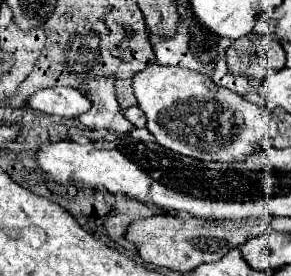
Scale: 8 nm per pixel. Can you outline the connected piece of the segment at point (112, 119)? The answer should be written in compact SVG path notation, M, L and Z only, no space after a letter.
M112 77L92 79L88 81L88 85L84 85L84 91L92 99L92 109L80 117L82 125L86 125L92 131L106 129L120 135L132 131L130 121L124 117L122 109L118 107Z

